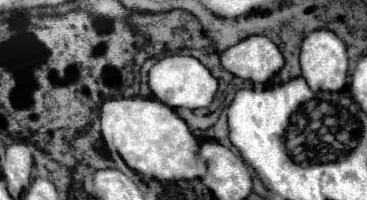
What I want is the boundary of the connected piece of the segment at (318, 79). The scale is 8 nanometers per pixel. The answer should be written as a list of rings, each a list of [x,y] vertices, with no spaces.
[[[329,29],[311,31],[301,45],[301,75],[313,91],[341,91],[347,81],[347,45]]]

